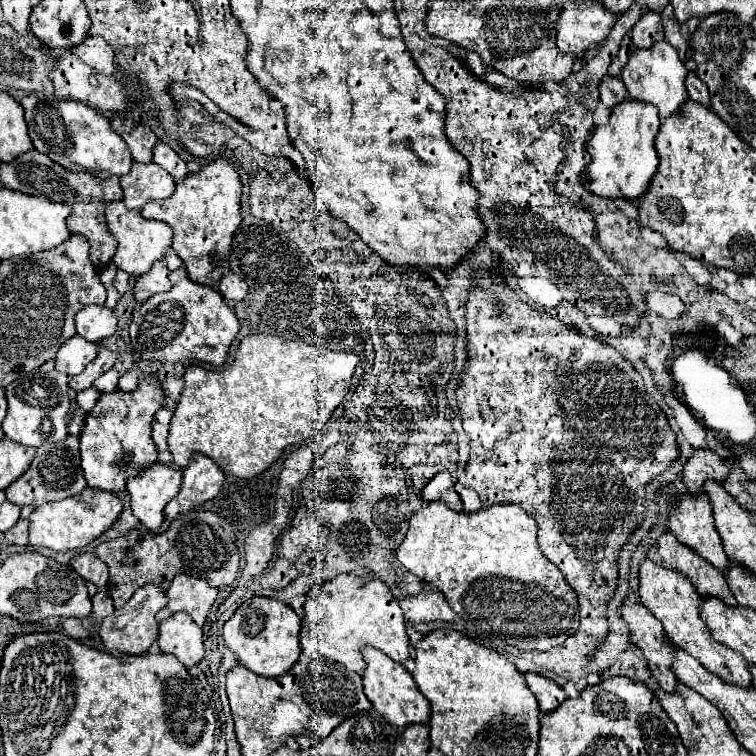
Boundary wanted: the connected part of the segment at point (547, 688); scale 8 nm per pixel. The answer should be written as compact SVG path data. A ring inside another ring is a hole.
M527 672L525 680L527 680L529 690L535 694L535 698L539 702L541 712L553 712L567 698L565 692L561 690L561 686L557 686L551 678L547 678L543 674Z

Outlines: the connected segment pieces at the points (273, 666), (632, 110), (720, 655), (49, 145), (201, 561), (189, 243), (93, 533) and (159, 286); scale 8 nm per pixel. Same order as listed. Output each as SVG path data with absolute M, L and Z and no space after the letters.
M255 596L251 600L245 600L223 624L223 640L227 648L239 656L239 662L245 668L259 676L275 678L289 672L299 658L299 630L301 618L293 612L289 604L283 604L275 598Z
M625 100L623 104L617 104L611 110L609 122L605 126L597 126L593 138L585 146L585 150L593 158L591 164L587 164L587 168L583 170L583 182L587 190L605 198L641 198L659 164L653 146L659 124L659 112L655 112L651 104L635 104L635 100Z
M645 558L639 564L639 600L663 624L665 634L671 642L687 650L705 668L709 668L723 680L731 680L731 684L751 686L751 676L747 672L747 662L743 660L743 656L739 656L739 652L731 652L731 648L723 648L723 644L719 644L711 636L709 628L699 618L697 606L701 602L701 596L695 592L695 586L687 580L687 576L683 576L681 572L673 572L673 568L663 568L663 564L655 564L653 560Z
M27 94L21 100L21 106L25 108L25 122L29 126L29 138L33 140L33 146L47 154L53 162L69 170L85 168L97 178L125 176L131 170L133 158L127 144L123 144L123 138L99 112L71 100L47 102L35 94Z
M191 510L169 524L165 532L151 530L131 530L125 536L107 540L97 546L97 556L109 566L109 594L115 602L115 608L123 606L133 592L143 584L157 584L167 590L173 576L183 572L191 576L207 578L215 588L223 588L237 578L239 570L239 552L235 546L235 534L231 524L207 510Z
M215 160L203 166L195 174L187 174L185 180L177 182L173 196L167 200L151 200L143 206L141 214L145 218L155 218L173 228L175 254L185 262L185 270L191 280L213 286L221 280L223 268L227 266L231 254L231 236L241 224L241 180L235 168L227 160Z
M85 488L79 496L71 496L67 500L57 500L51 504L41 504L29 516L29 544L31 546L47 546L57 552L85 548L91 544L103 530L107 530L121 512L121 500L113 492Z
M157 260L149 272L145 272L143 276L135 278L135 286L133 286L133 296L137 302L145 302L147 298L151 298L157 292L165 292L171 288L169 282L169 268L165 264L165 260Z

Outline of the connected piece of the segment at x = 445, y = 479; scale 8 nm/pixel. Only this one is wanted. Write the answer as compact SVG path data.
M439 472L439 474L435 474L435 476L429 480L429 484L423 488L421 496L423 496L423 500L427 500L427 502L441 500L441 502L445 502L451 510L457 510L457 512L463 510L463 504L461 504L461 500L459 500L459 494L457 494L455 488L453 488L453 478L451 478L449 472Z

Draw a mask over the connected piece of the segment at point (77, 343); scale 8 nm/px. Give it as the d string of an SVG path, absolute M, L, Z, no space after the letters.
M75 334L59 348L55 358L55 370L73 378L81 374L95 356L97 356L97 346L93 342L87 342L79 334Z

